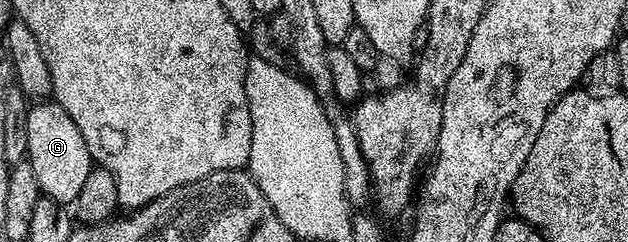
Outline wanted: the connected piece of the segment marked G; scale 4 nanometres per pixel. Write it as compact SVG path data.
M53 100L31 104L28 108L28 151L26 156L36 175L39 190L49 200L59 203L77 202L92 168L92 158L80 127L72 123L72 115Z

